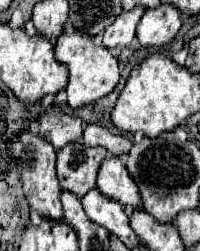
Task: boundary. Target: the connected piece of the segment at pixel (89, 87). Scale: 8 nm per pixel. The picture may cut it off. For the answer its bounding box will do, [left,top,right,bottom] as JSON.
[56,31,120,109]

